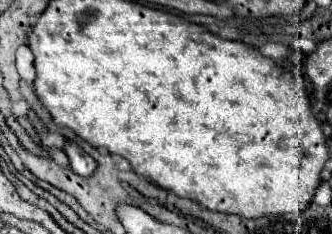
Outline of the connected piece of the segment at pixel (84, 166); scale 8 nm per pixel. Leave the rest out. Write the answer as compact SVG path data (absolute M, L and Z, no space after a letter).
M65 139L65 153L69 157L69 163L71 163L71 169L77 173L77 175L91 175L97 167L95 159L91 159L75 141L69 141Z

